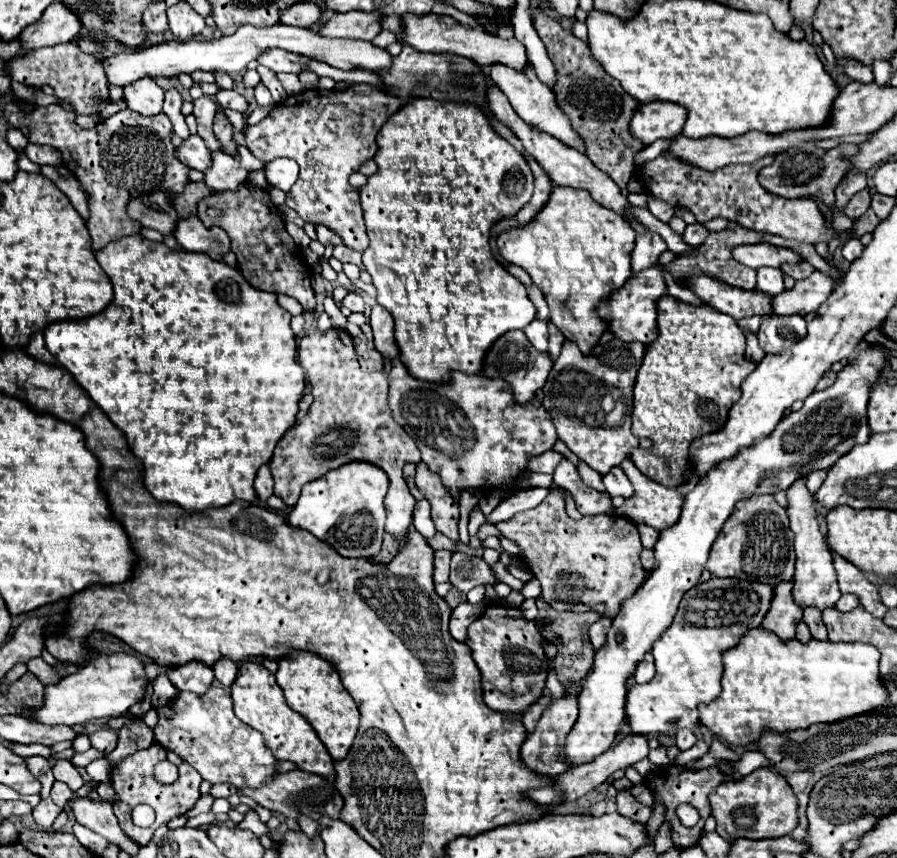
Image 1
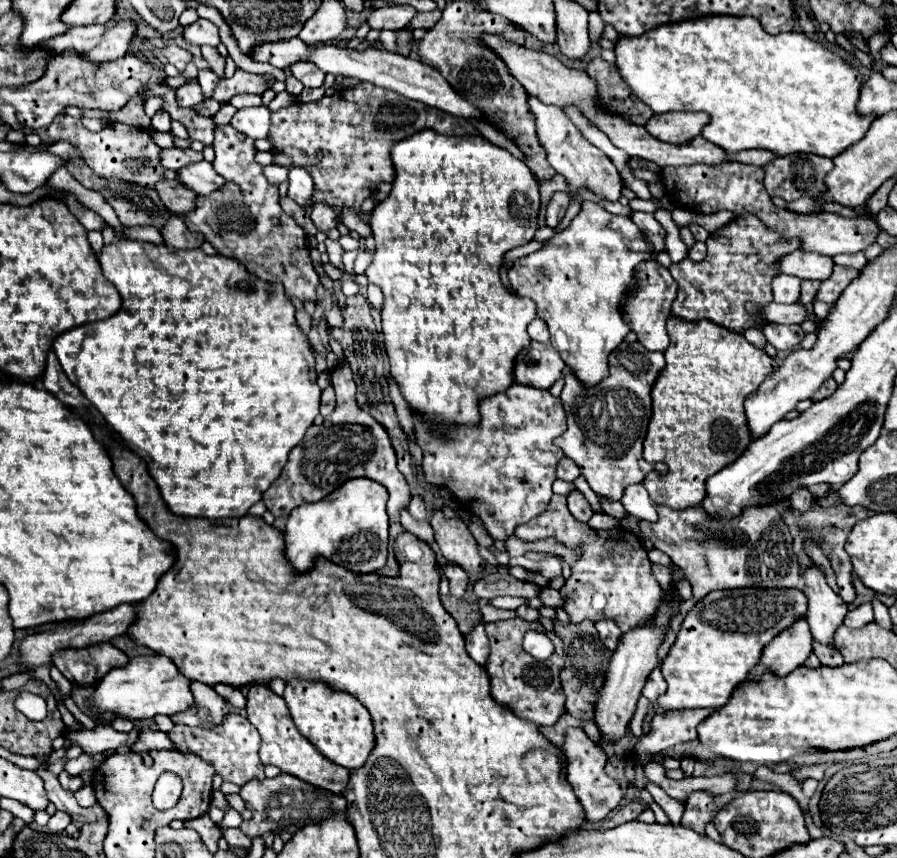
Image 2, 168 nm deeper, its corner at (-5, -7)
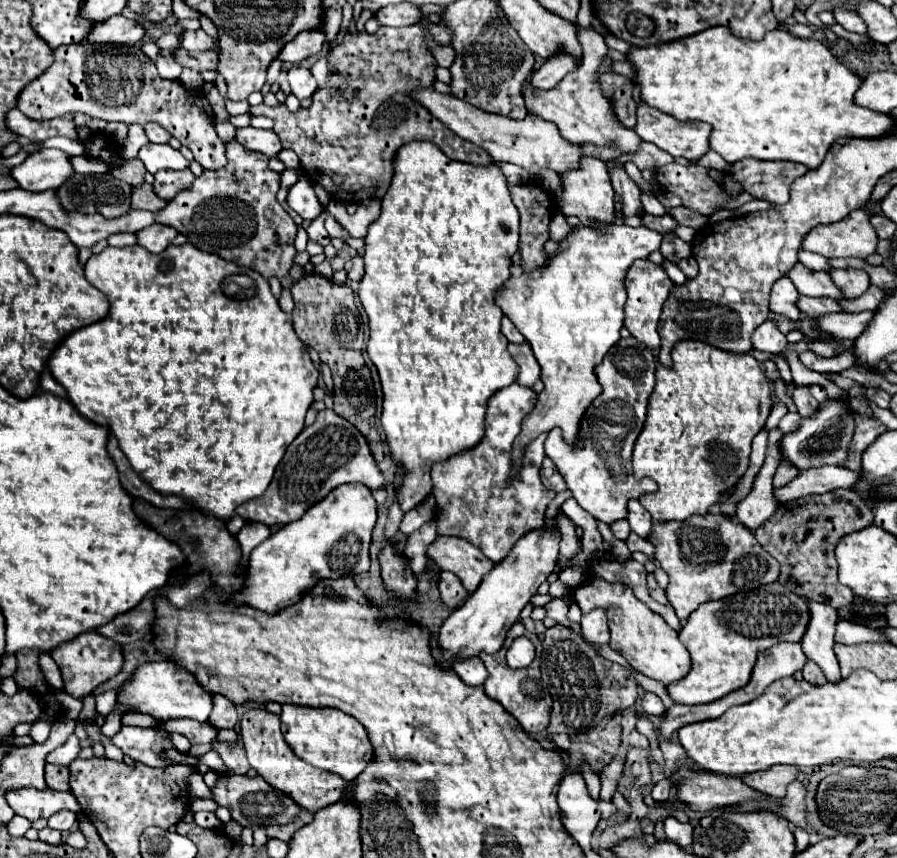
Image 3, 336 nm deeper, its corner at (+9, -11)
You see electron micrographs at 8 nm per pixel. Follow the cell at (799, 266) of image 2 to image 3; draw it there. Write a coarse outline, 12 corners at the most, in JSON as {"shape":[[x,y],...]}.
{"shape":[[800,262],[788,272],[804,296],[846,300],[830,272],[812,272]]}

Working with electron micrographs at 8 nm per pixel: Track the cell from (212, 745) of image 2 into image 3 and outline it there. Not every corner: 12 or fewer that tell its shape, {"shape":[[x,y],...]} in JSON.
{"shape":[[214,742],[214,750],[232,768],[230,774],[246,774],[248,760],[242,744],[230,748]]}

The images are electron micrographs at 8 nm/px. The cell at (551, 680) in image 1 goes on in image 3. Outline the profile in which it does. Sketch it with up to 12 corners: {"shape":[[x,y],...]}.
{"shape":[[582,761],[582,775],[590,795],[598,799],[601,789],[599,775]]}

